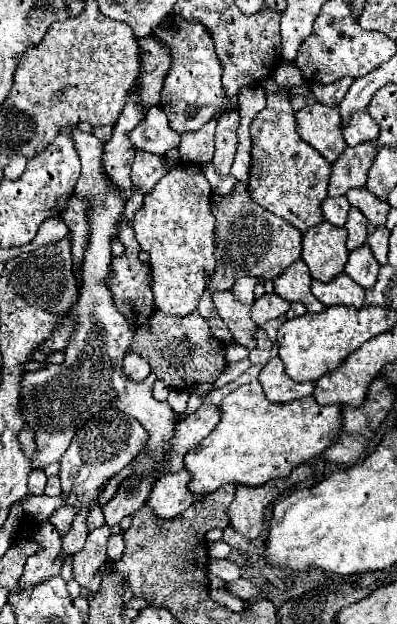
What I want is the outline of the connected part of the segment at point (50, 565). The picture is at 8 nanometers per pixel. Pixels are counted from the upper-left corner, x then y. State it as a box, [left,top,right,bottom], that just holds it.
[18,521,62,589]

